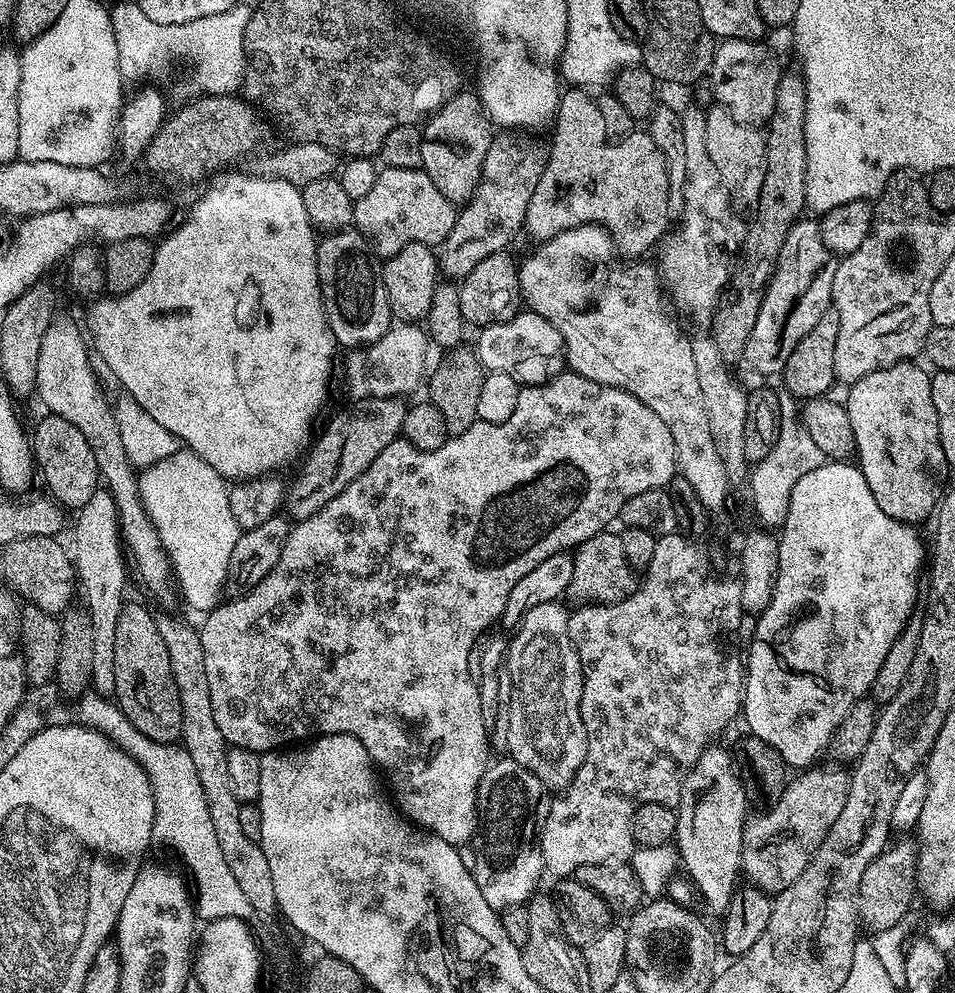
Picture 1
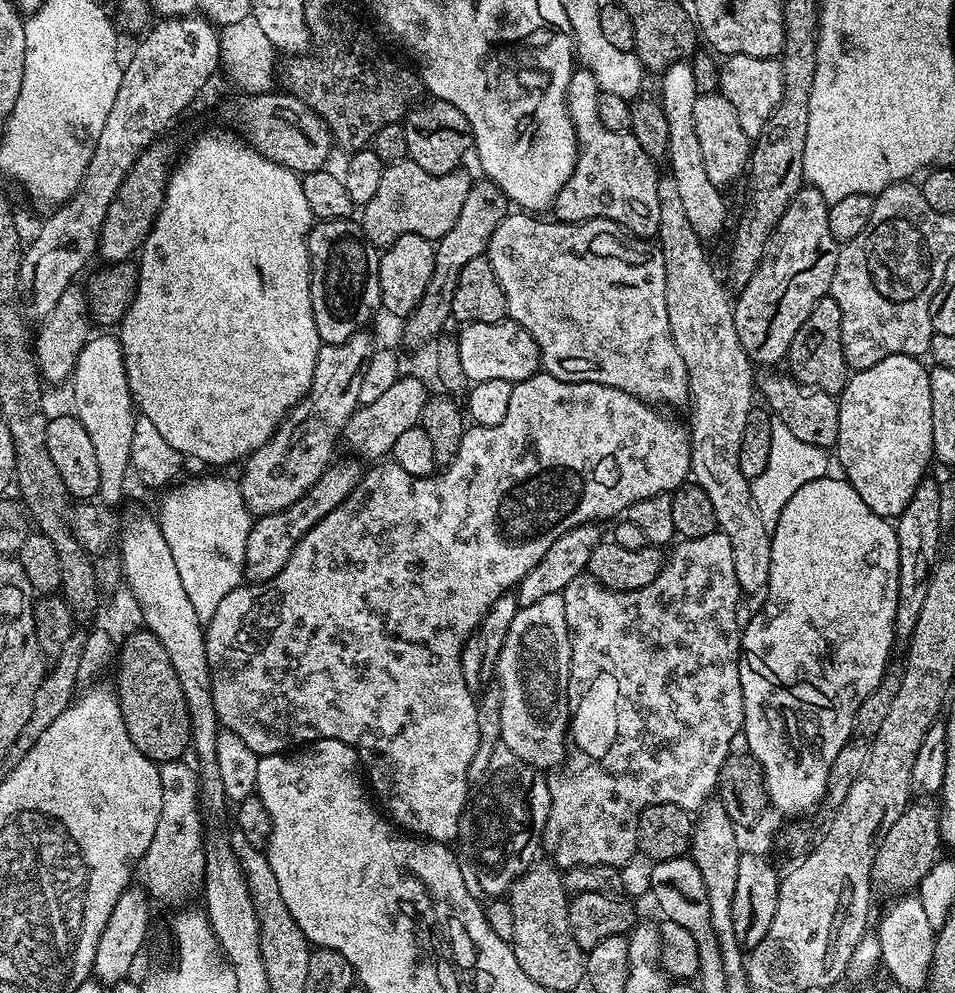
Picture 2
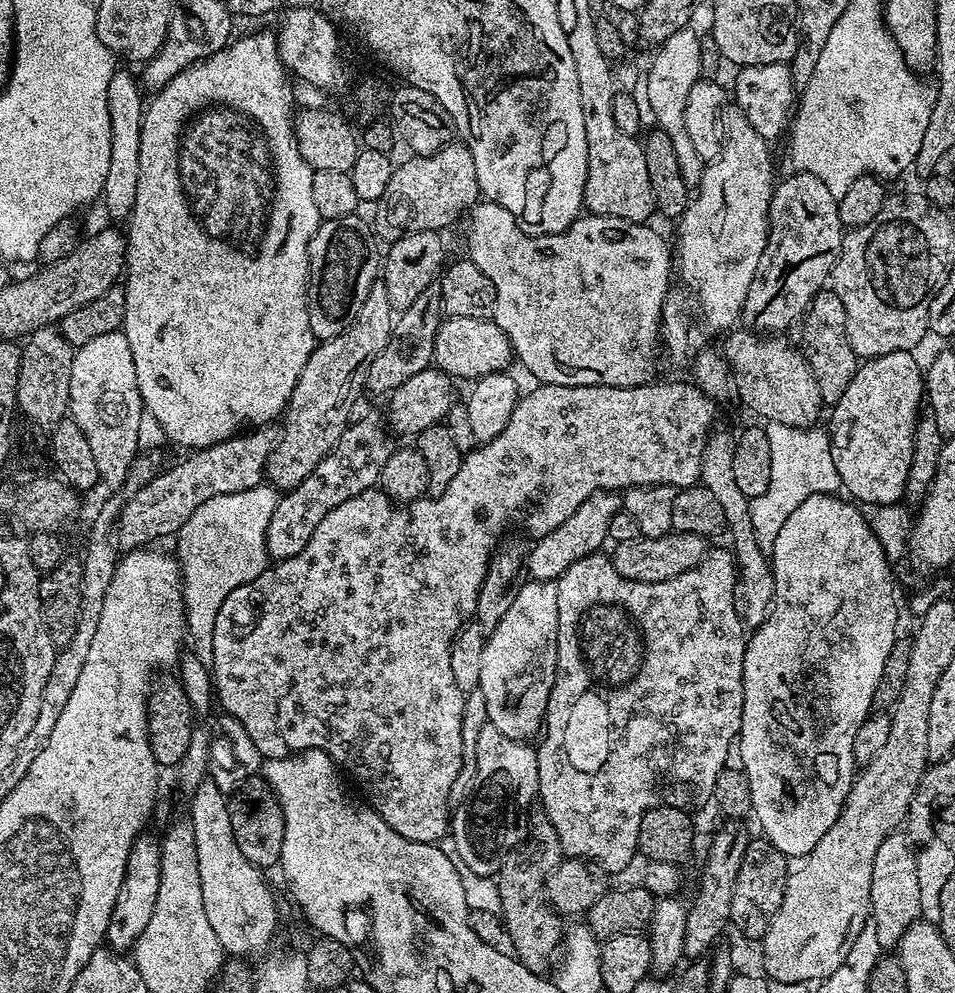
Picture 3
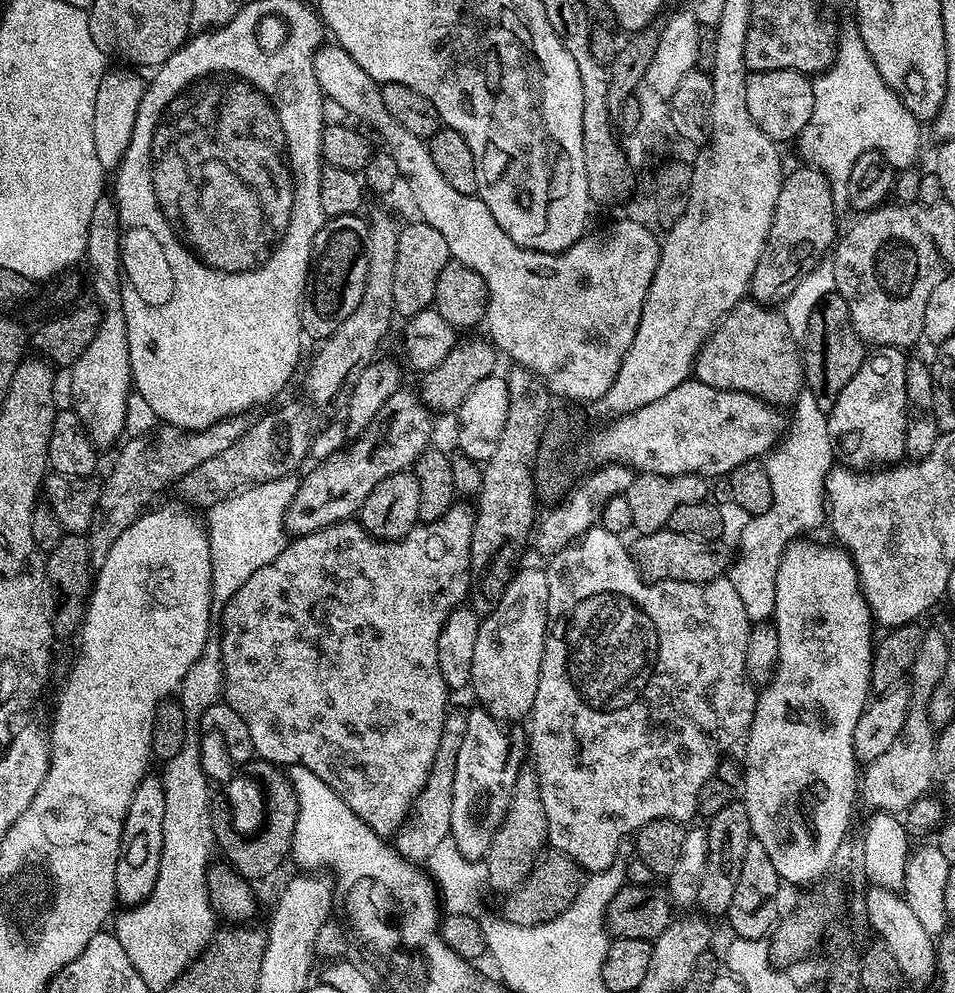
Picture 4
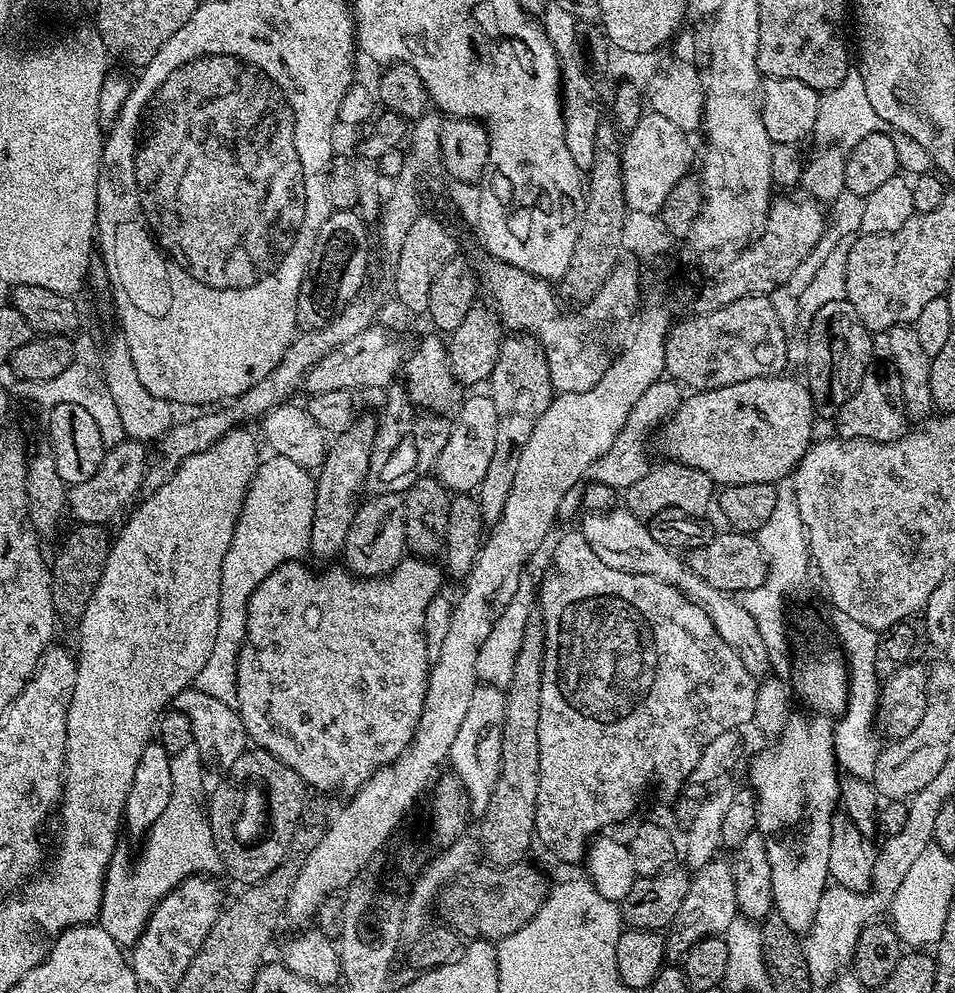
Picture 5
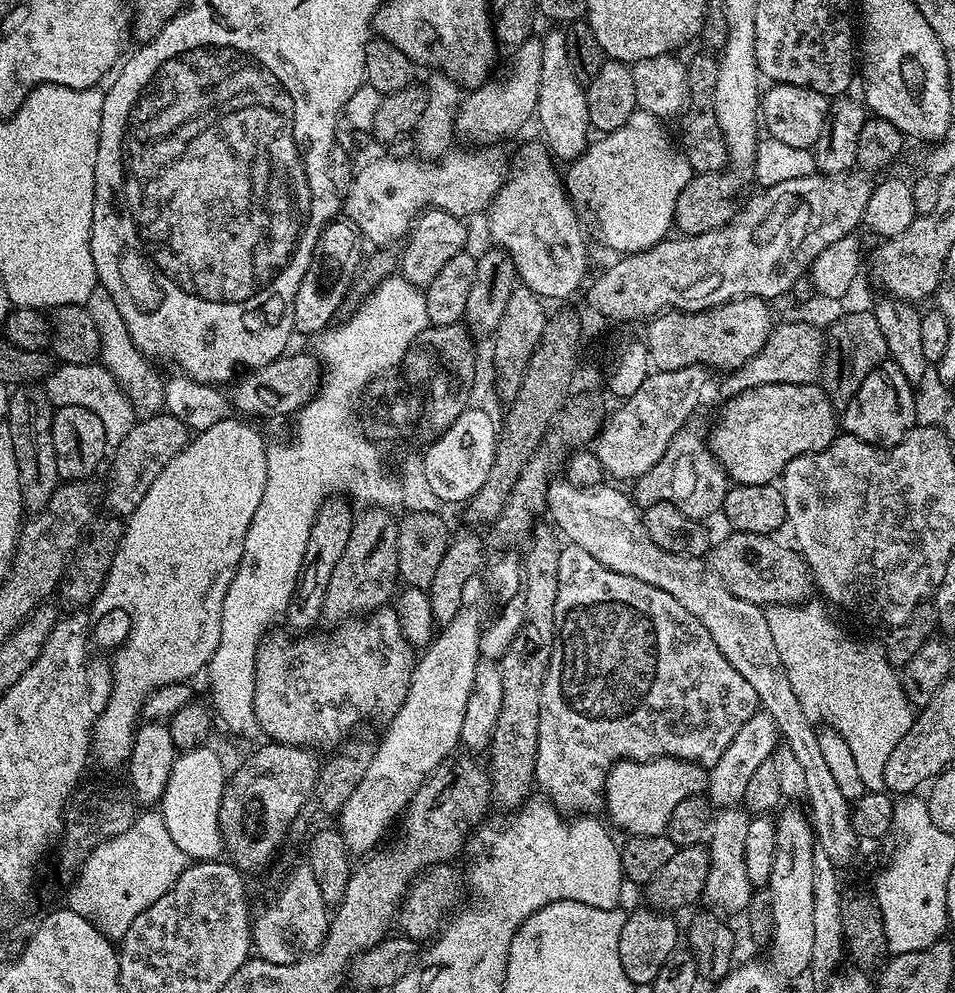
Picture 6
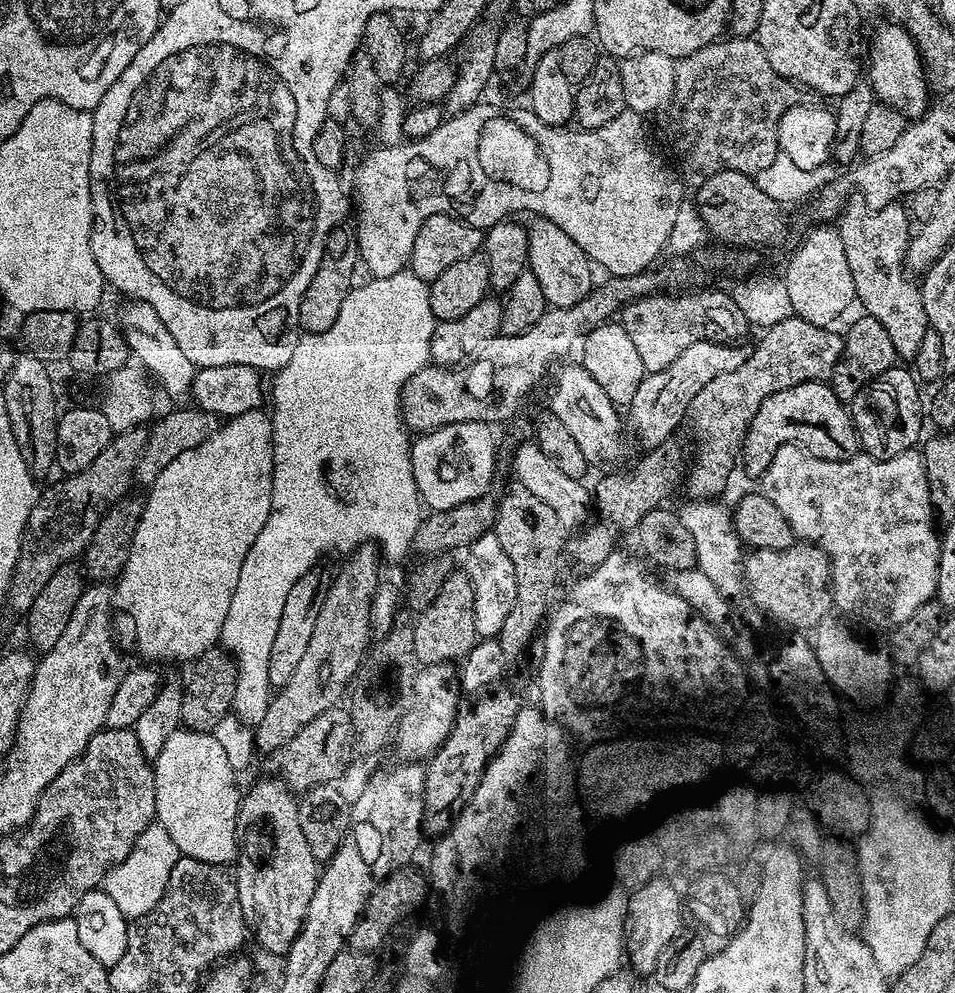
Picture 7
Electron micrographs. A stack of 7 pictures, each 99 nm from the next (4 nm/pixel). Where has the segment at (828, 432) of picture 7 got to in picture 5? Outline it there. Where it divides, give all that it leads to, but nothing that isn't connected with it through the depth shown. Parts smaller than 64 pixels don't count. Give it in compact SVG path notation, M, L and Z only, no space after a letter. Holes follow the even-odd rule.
M788 374L750 378L746 382L734 382L730 386L685 395L675 412L655 433L654 448L656 440L657 450L664 455L661 457L676 460L694 470L702 470L702 474L720 486L746 482L776 484L783 476L791 477L795 473L796 465L814 443L812 431L816 424L818 417L807 383L799 384L791 380Z

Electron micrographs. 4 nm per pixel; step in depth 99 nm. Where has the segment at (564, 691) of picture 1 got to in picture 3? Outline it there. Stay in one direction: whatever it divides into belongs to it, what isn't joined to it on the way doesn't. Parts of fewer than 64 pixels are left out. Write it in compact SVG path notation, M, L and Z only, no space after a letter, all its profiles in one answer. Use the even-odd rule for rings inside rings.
M529 579L521 583L520 593L514 598L510 610L502 614L502 622L490 634L482 650L479 688L486 698L488 723L493 724L506 738L531 741L544 727L544 715L550 702L550 694L556 677L558 650L558 594L556 585L551 580Z

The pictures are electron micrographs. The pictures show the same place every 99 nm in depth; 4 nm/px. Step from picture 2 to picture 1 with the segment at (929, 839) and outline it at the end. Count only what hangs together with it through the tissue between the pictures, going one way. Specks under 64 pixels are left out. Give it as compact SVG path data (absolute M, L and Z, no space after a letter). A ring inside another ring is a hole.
M900 838L900 841L889 843L883 852L880 852L870 862L870 866L866 866L866 874L862 874L862 882L860 883L860 895L858 897L858 907L860 910L861 921L865 925L868 924L876 932L888 932L895 924L900 924L904 920L904 915L912 908L912 903L918 897L918 869L920 867L920 845L915 839L904 840L908 838Z

